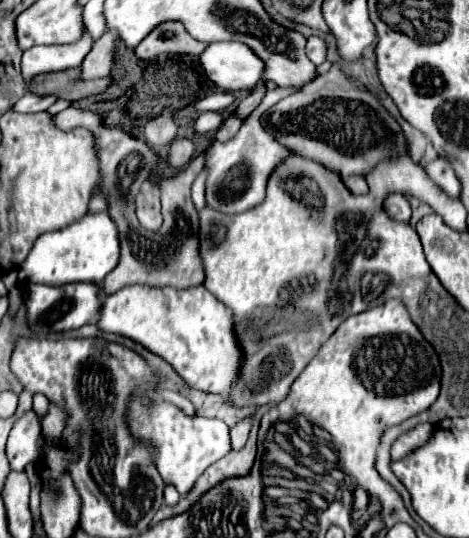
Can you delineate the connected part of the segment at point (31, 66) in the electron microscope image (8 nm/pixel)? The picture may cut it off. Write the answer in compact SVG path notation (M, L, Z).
M87 28L82 38L74 44L37 45L24 52L22 56L22 78L28 84L38 74L64 70L64 68L78 68L91 50L92 38Z

